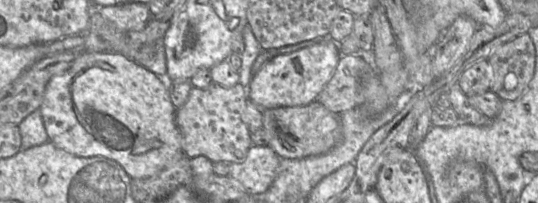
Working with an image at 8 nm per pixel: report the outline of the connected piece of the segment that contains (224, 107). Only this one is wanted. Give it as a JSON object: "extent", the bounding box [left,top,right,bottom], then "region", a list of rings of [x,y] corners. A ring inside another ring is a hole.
{"extent":[176,83,253,163],"region":[[[215,83],[207,88],[193,87],[185,104],[176,110],[183,153],[189,158],[207,157],[213,163],[242,162],[253,145],[252,135],[243,121],[247,100],[248,86],[240,83],[233,87]]]}

